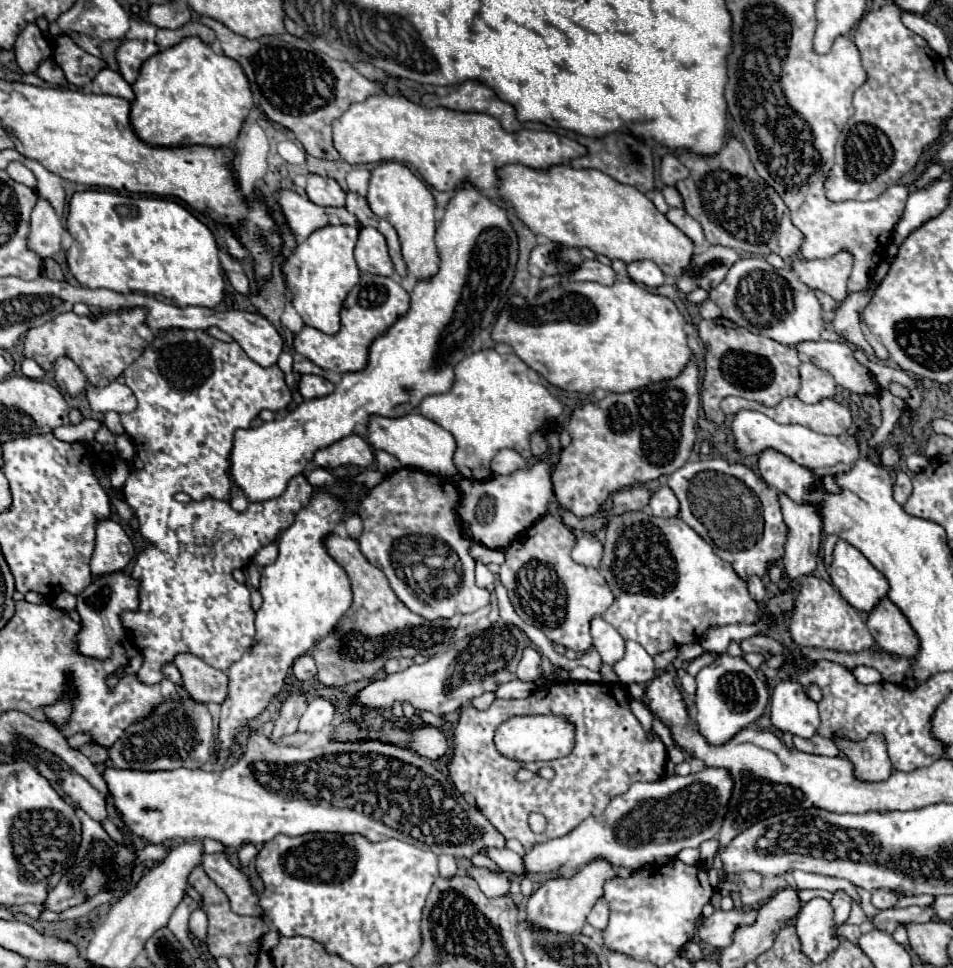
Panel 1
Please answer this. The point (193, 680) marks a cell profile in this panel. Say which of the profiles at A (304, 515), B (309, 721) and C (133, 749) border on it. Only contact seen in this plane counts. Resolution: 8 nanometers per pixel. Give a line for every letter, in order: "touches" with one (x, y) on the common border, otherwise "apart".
A: touches (228, 687)
B: apart
C: touches (197, 701)

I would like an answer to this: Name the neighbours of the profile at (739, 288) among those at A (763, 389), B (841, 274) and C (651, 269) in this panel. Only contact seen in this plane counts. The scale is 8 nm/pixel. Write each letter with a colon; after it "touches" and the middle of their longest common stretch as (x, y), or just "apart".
A: touches (757, 333)
B: touches (800, 278)
C: apart

